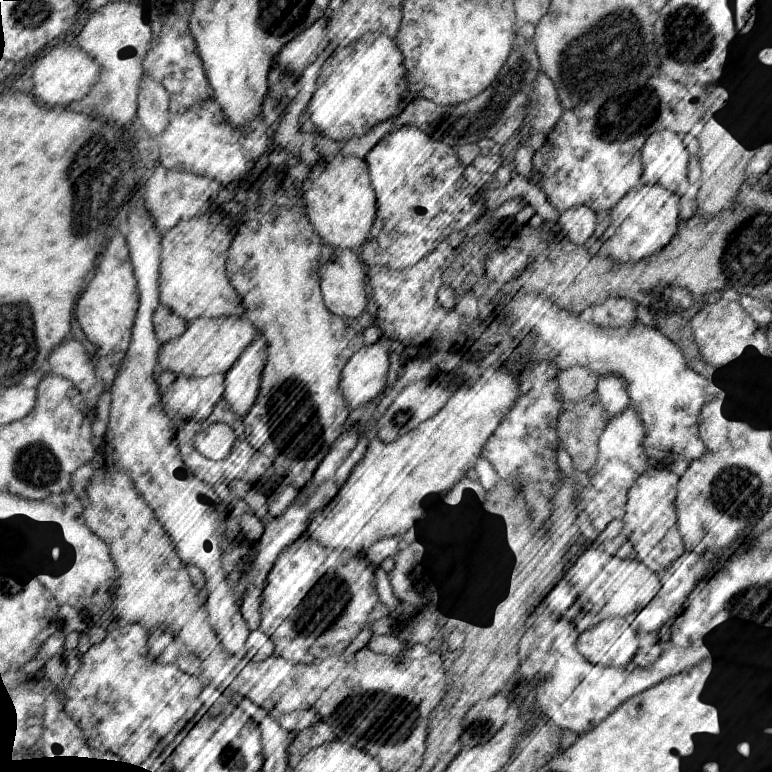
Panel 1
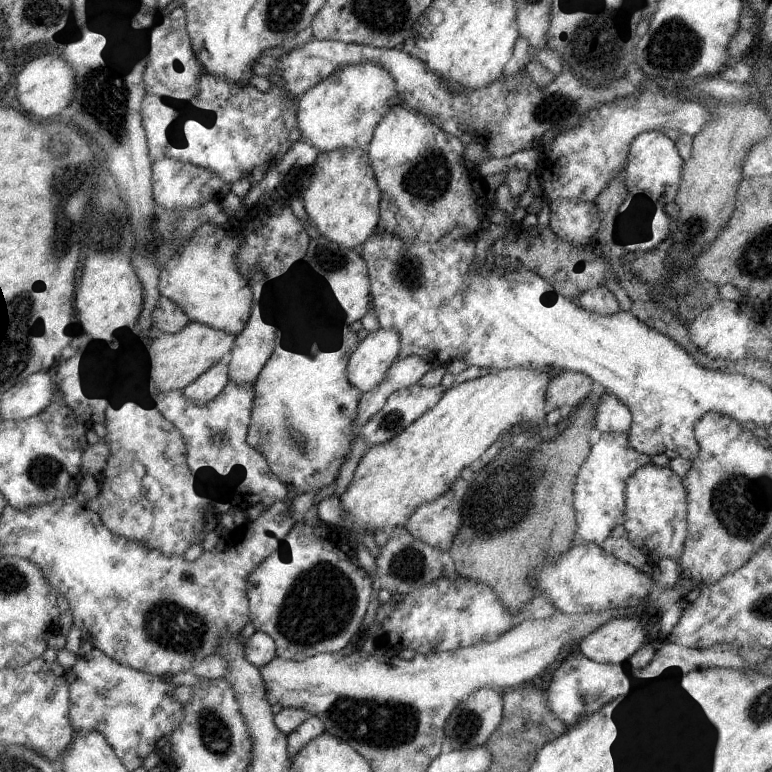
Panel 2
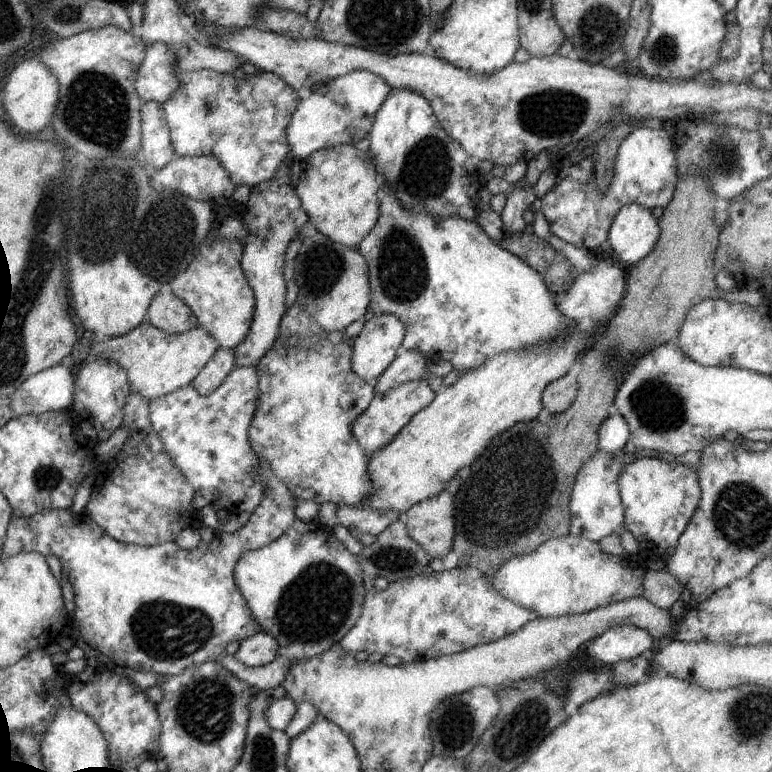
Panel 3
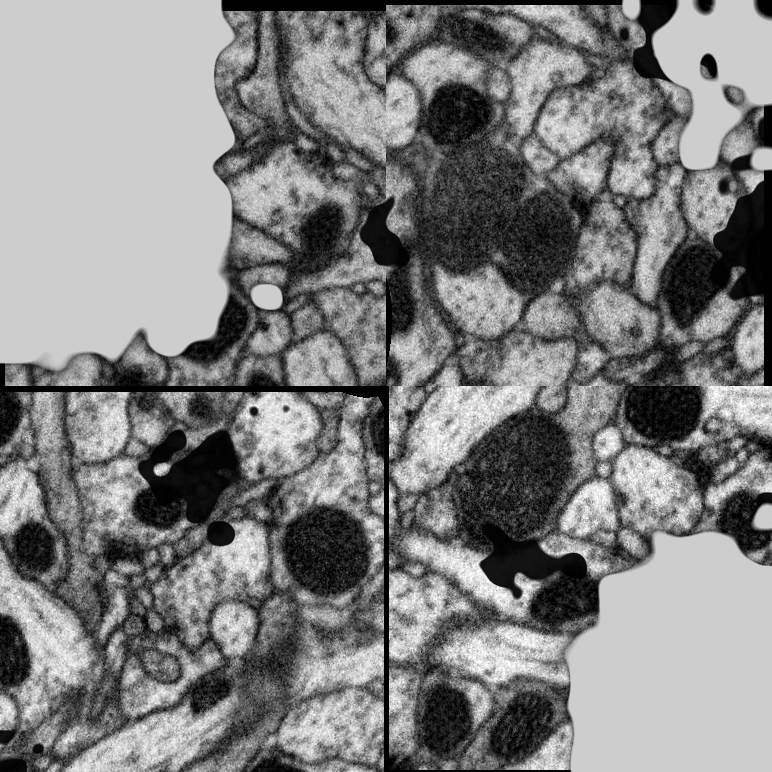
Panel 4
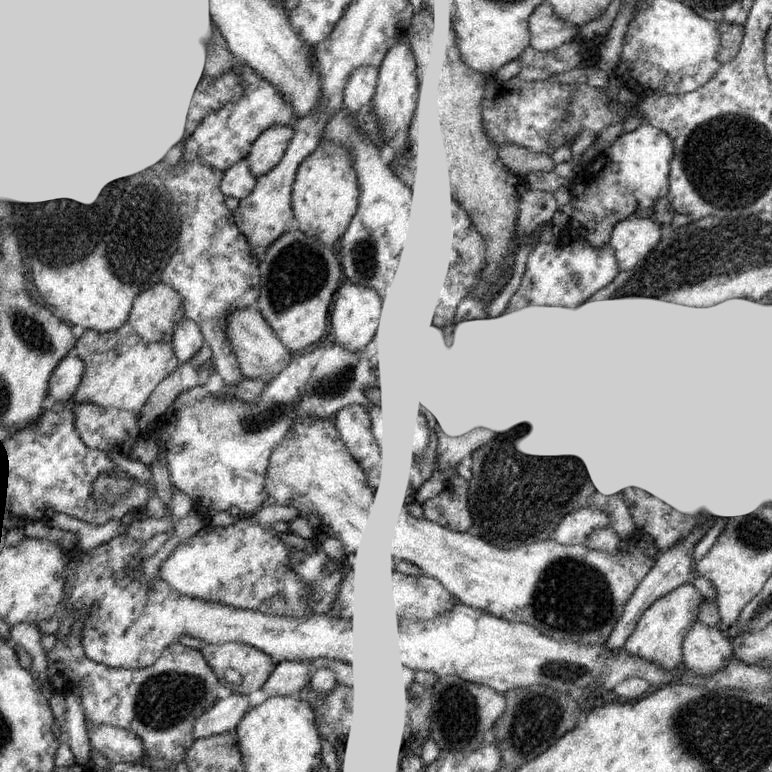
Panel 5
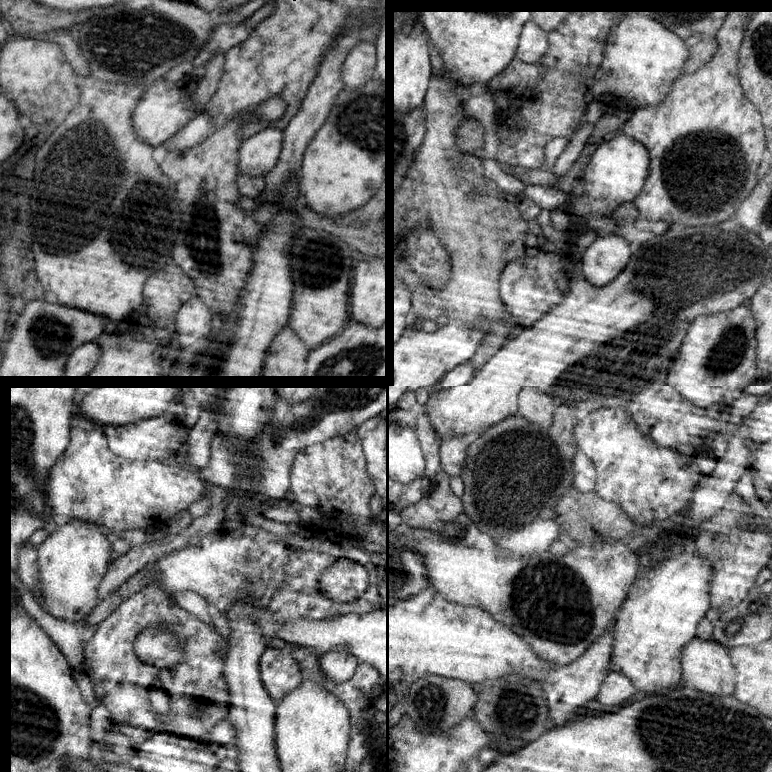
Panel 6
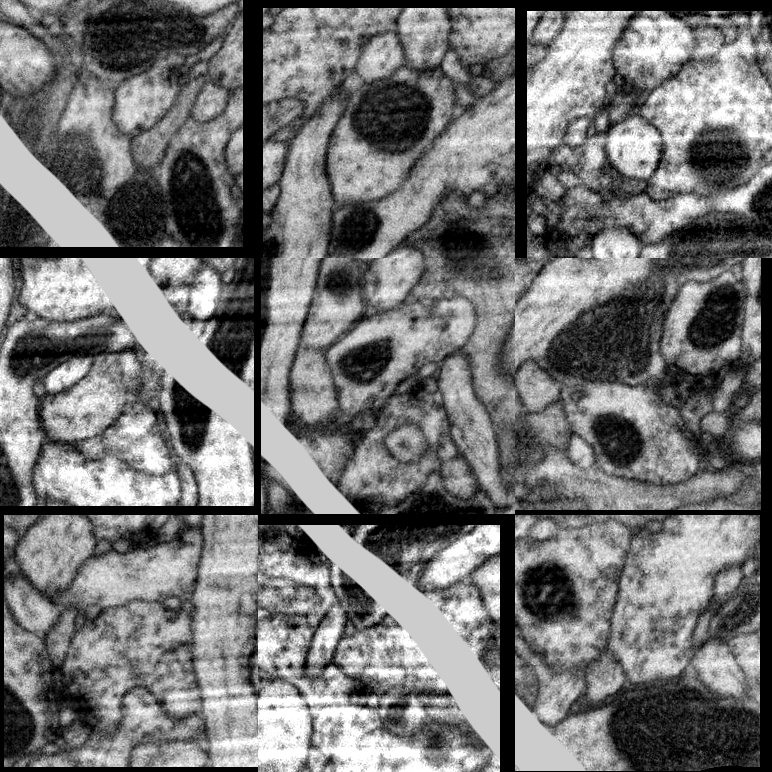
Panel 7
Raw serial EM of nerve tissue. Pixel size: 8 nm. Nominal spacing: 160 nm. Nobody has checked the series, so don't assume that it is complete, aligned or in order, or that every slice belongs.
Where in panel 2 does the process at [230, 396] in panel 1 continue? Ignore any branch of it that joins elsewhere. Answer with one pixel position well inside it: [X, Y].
[255, 344]

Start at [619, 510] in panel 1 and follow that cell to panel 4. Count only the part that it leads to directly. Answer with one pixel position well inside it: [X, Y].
[593, 507]

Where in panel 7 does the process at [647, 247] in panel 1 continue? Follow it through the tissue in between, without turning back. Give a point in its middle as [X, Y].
[614, 249]

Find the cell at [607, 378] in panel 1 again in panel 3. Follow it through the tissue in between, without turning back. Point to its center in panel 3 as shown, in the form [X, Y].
[614, 432]

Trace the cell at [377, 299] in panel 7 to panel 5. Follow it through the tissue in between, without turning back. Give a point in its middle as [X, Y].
[358, 315]

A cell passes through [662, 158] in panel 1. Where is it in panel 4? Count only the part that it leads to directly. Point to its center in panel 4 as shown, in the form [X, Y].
[234, 563]

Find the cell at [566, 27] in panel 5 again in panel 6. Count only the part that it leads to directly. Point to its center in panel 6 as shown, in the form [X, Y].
[533, 43]

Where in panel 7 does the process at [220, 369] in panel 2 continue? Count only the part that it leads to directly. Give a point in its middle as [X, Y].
[206, 288]

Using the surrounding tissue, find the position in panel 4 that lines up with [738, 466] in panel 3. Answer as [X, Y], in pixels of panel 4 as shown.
[740, 463]

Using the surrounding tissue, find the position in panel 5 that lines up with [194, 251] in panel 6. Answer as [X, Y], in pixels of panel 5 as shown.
[179, 262]

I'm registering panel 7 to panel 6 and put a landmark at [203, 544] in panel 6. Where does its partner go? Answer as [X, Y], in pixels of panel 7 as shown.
[185, 547]

